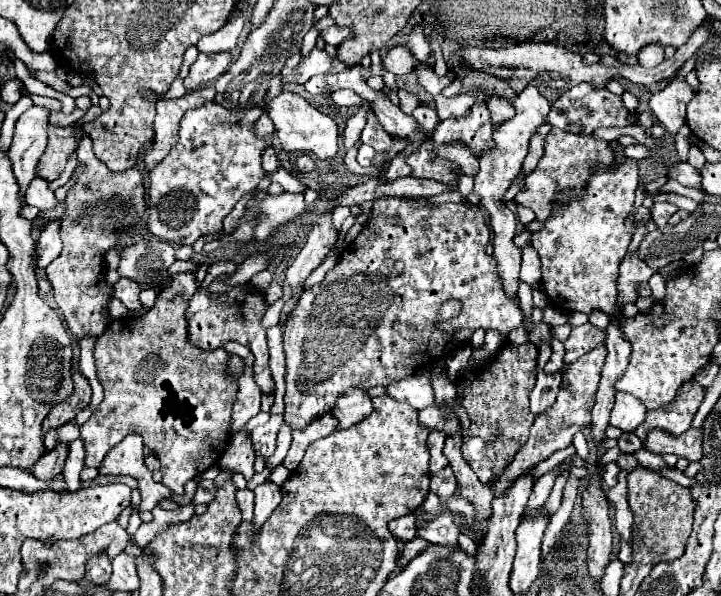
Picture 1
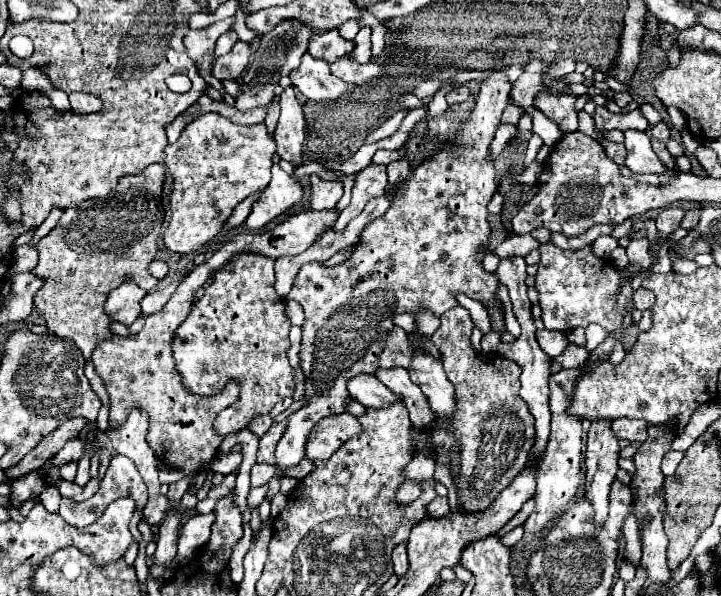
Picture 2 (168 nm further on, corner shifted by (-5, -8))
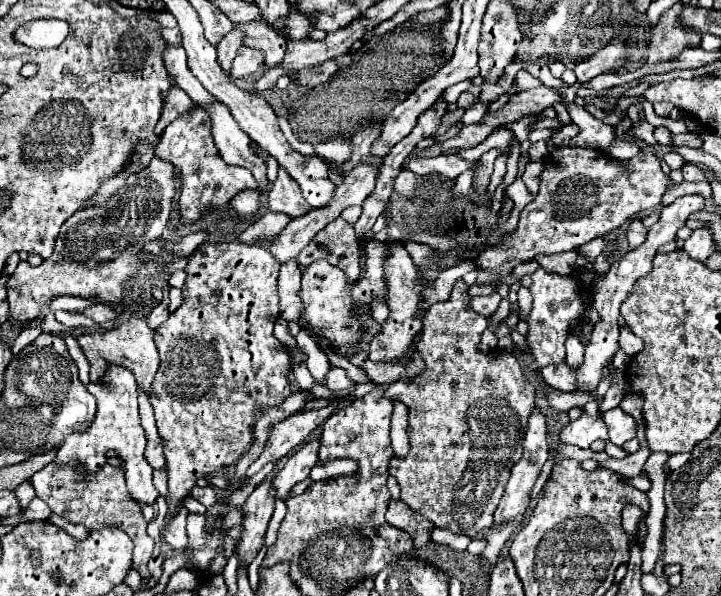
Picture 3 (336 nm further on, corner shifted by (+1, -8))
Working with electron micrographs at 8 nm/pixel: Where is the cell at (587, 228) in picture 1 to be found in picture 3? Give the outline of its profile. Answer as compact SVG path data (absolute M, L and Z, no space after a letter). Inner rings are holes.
M542 267L532 275L532 287L530 293L534 297L534 305L528 313L528 317L524 319L528 323L528 335L526 335L526 343L530 349L512 349L512 355L530 371L530 373L538 373L540 369L544 369L546 365L558 365L566 361L566 347L564 341L568 337L568 325L572 319L582 319L584 315L584 301L582 301L582 285L576 283L576 279L572 275L560 277L560 275L552 275L546 273Z

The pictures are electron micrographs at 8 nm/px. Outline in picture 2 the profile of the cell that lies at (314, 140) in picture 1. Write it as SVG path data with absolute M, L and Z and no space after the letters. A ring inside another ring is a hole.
M290 85L280 95L280 119L274 129L274 137L278 141L276 153L282 159L298 165L302 159L302 145L308 137L308 123L294 90L295 87Z

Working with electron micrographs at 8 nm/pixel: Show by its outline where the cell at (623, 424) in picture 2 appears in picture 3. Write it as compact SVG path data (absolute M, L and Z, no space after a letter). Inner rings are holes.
M620 407L616 409L610 409L602 415L606 427L608 427L608 437L614 445L624 445L626 441L634 439L636 437L636 421L624 413Z

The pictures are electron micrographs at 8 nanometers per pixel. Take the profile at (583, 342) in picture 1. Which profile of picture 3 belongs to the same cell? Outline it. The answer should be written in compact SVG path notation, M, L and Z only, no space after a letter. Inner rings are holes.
M548 365L546 369L542 369L542 379L546 385L550 385L552 389L558 389L562 393L574 393L576 391L576 373L572 367L568 365Z

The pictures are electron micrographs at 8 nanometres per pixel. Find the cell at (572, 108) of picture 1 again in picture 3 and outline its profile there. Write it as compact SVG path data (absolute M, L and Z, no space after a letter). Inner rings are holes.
M640 121L632 131L630 131L632 137L644 141L646 145L656 145L656 139L654 139L654 127L648 123L648 121Z

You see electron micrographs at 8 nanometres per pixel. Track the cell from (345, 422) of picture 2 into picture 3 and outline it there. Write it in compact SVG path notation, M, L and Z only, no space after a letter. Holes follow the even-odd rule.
M314 439L302 445L302 449L298 449L294 455L288 457L288 461L272 479L272 489L276 491L276 499L286 501L292 487L310 475L310 469L318 461L318 445L320 445L320 439Z

